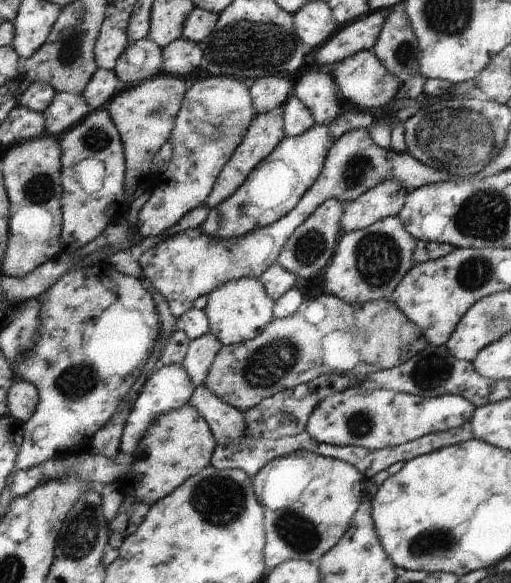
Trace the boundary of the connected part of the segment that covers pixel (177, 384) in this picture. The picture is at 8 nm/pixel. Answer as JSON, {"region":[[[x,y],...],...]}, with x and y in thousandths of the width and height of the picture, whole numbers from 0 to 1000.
{"region":[[[354,624],[319,626],[301,638],[282,657],[282,666],[274,671],[270,683],[260,693],[258,707],[254,707],[247,719],[235,758],[235,777],[247,779],[247,782],[262,780],[266,768],[270,768],[270,758],[282,751],[290,731],[305,720],[305,714],[356,700],[360,693],[370,690],[380,667],[368,642],[364,642],[364,635],[360,635]]]}

